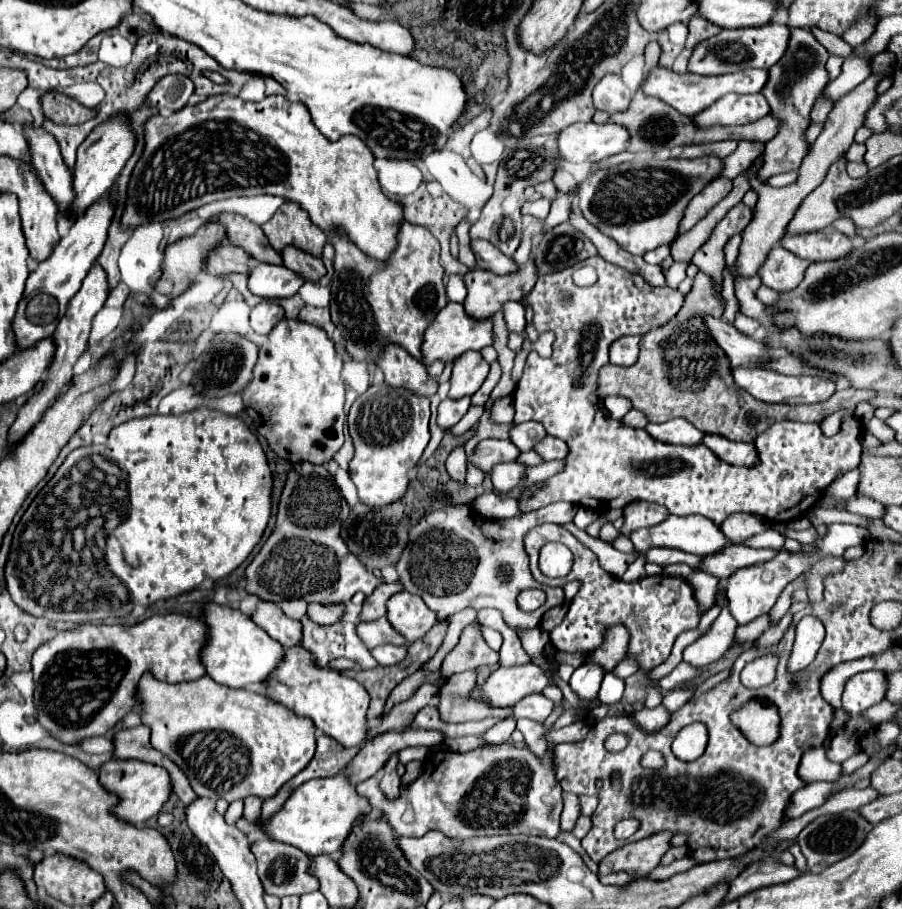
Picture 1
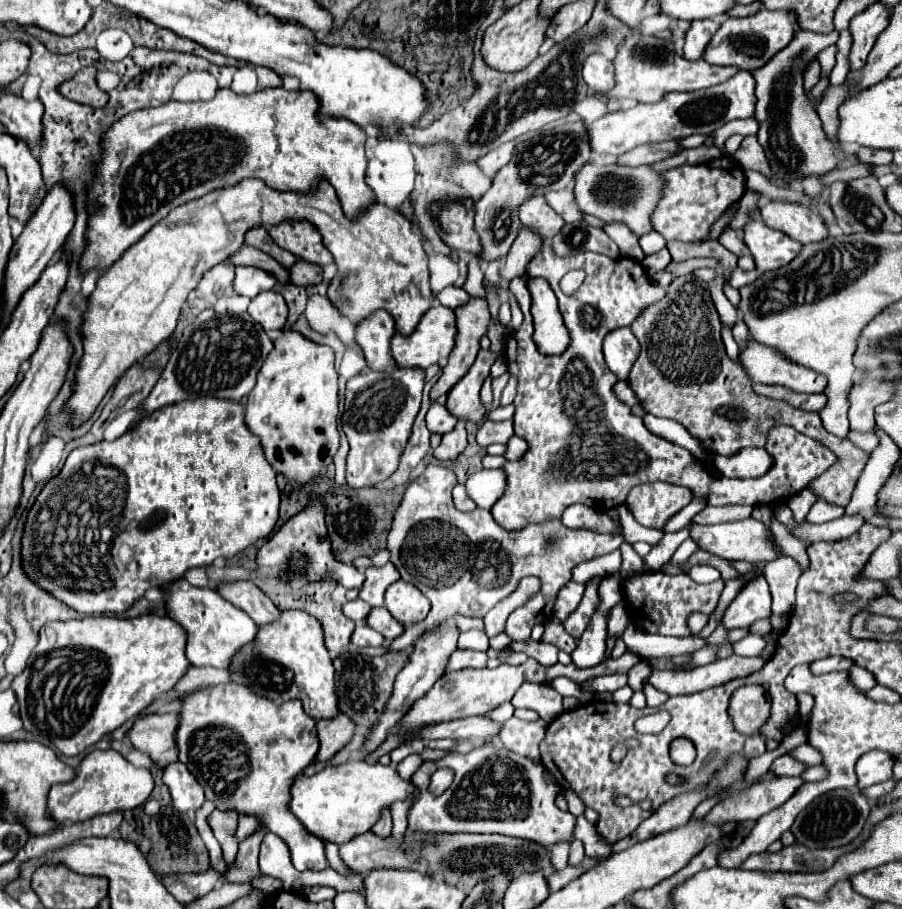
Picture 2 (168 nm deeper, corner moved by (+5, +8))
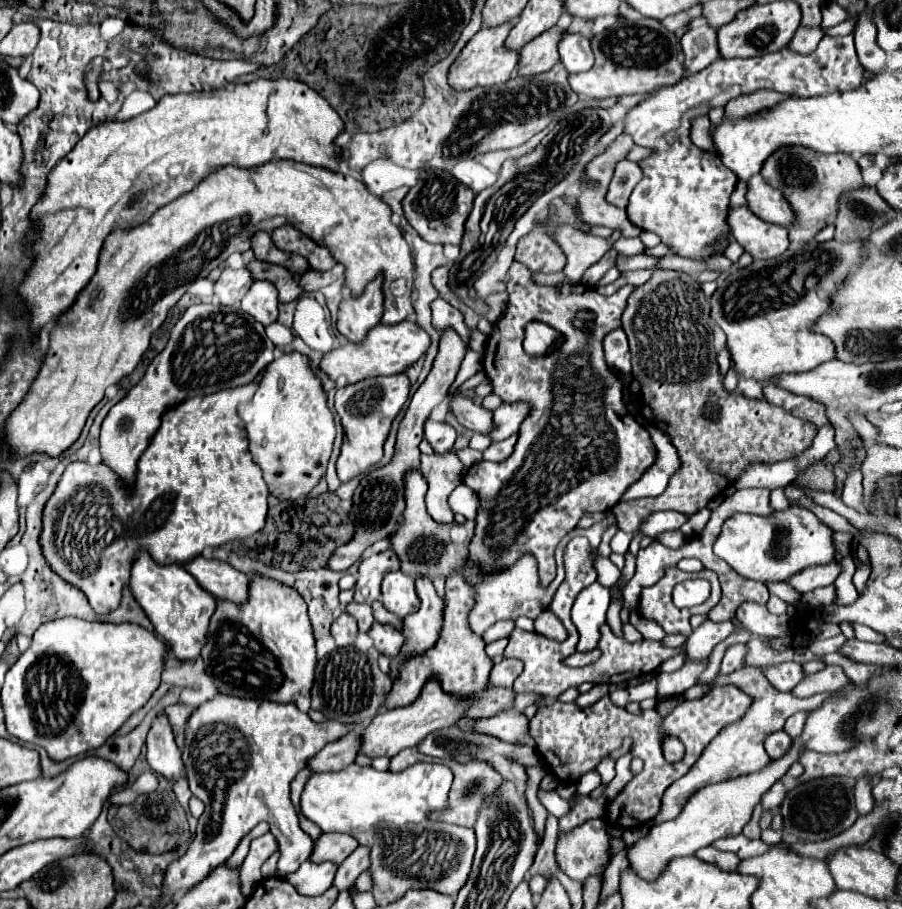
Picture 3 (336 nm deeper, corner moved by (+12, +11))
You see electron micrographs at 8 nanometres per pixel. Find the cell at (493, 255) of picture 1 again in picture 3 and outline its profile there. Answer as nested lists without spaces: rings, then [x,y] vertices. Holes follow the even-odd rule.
[[[426,168],[418,178],[416,186],[408,190],[402,200],[402,210],[408,224],[432,244],[460,244],[464,234],[464,222],[472,210],[474,192],[458,182],[450,172]]]

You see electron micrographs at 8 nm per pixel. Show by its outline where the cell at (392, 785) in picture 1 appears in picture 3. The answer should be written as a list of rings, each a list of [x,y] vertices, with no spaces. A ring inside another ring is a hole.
[[[358,846],[338,868],[334,886],[338,890],[350,890],[354,886],[354,880],[370,866],[370,850],[366,846]]]

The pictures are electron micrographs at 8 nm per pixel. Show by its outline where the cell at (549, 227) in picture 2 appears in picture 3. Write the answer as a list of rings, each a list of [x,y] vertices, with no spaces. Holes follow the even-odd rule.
[[[560,226],[554,236],[568,258],[564,274],[568,280],[572,280],[572,284],[576,284],[578,280],[582,280],[584,272],[592,264],[596,264],[604,256],[604,252],[610,250],[610,244],[621,237],[621,231],[615,230],[612,238],[598,238],[592,234],[580,234],[570,226]]]

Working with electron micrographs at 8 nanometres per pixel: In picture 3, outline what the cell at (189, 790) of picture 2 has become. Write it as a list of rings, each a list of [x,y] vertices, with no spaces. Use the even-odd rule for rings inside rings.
[[[158,714],[152,722],[152,728],[146,738],[148,746],[148,764],[150,768],[164,778],[182,778],[182,758],[174,742],[172,726],[164,714]]]

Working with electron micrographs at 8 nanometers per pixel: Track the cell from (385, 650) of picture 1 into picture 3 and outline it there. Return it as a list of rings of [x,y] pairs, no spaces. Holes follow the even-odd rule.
[[[342,612],[340,618],[336,618],[336,622],[332,622],[332,630],[330,634],[334,636],[336,640],[336,646],[350,646],[354,644],[356,636],[358,636],[358,626],[356,626],[356,620],[348,614],[348,612]]]

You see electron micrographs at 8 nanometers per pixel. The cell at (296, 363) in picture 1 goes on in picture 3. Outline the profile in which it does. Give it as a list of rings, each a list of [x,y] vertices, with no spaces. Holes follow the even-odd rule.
[[[298,352],[282,354],[280,358],[276,358],[266,368],[254,398],[240,408],[240,418],[244,420],[248,432],[252,460],[262,468],[268,492],[284,502],[294,502],[302,496],[308,496],[312,488],[320,482],[320,478],[326,474],[326,466],[332,454],[332,444],[336,434],[334,416],[326,404],[326,394],[320,386],[318,376],[310,370],[308,358]]]

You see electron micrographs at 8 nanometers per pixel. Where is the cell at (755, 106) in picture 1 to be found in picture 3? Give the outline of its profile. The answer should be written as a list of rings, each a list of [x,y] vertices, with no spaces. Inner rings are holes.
[[[824,36],[818,44],[818,48],[812,54],[796,54],[788,48],[776,52],[776,54],[764,54],[756,58],[718,58],[714,64],[704,68],[698,74],[692,74],[684,78],[684,82],[676,86],[666,86],[660,92],[652,94],[644,102],[640,102],[636,108],[630,110],[626,116],[624,132],[634,138],[634,144],[642,148],[650,148],[652,154],[638,164],[642,168],[644,178],[634,188],[630,202],[628,202],[628,218],[632,224],[636,224],[642,230],[650,230],[660,236],[660,240],[678,256],[692,258],[692,260],[708,260],[716,254],[724,254],[730,238],[730,228],[726,224],[728,206],[730,206],[730,194],[738,182],[736,174],[728,170],[718,154],[704,152],[690,140],[690,122],[698,114],[708,114],[714,106],[726,106],[730,98],[736,98],[740,94],[748,94],[760,88],[776,90],[790,96],[820,96],[830,92],[844,92],[854,90],[856,86],[862,86],[864,82],[864,68],[860,66],[856,58],[854,38],[852,36],[838,36],[828,38]]]

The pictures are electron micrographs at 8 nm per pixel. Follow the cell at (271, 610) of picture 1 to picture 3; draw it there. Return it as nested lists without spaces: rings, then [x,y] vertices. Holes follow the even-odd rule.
[[[196,556],[192,562],[184,564],[184,570],[214,598],[226,598],[230,602],[244,602],[248,598],[248,576],[228,562]]]

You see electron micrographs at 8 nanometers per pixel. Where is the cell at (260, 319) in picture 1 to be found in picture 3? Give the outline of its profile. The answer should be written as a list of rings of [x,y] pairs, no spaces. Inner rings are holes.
[[[254,280],[248,294],[242,300],[244,312],[268,326],[278,318],[278,292],[268,280]]]

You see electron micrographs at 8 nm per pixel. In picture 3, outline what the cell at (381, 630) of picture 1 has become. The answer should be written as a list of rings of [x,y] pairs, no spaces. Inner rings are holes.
[[[374,622],[374,626],[368,632],[368,636],[374,642],[374,650],[378,654],[388,656],[388,658],[396,658],[400,648],[402,648],[402,644],[404,644],[404,636],[396,628],[386,626],[386,624],[378,624],[378,622]]]

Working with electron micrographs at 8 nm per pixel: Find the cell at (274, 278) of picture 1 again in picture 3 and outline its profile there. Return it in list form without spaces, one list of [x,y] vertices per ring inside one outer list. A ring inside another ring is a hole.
[[[226,266],[214,284],[214,294],[218,296],[220,304],[236,306],[244,298],[244,294],[252,286],[252,282],[254,282],[254,278],[246,268],[234,270],[234,268]]]

